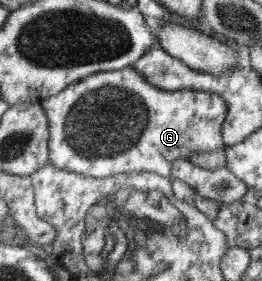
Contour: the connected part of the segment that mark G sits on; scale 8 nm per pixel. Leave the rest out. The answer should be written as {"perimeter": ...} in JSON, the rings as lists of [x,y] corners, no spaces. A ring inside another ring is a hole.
{"perimeter":[[[133,66],[87,76],[44,99],[42,104],[51,130],[51,163],[86,177],[106,178],[124,172],[156,172],[162,177],[172,177],[175,160],[189,159],[196,152],[214,152],[228,147],[224,142],[223,124],[229,104],[220,93],[196,92],[196,89],[166,91],[150,84]]]}

